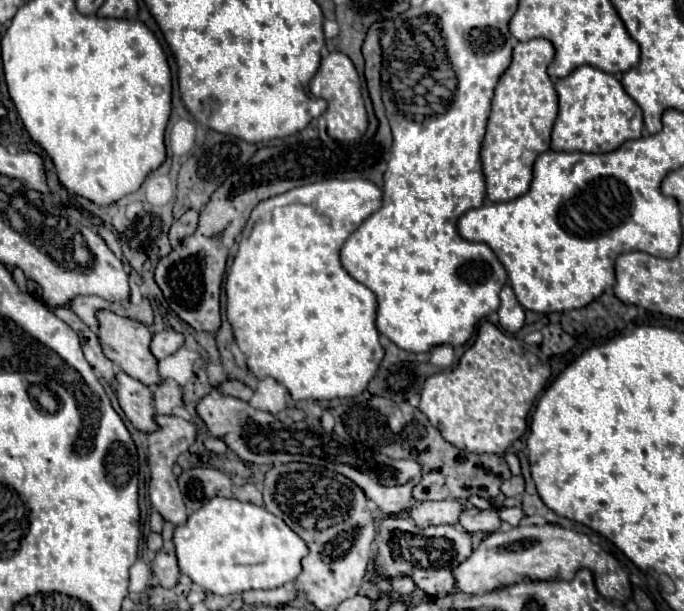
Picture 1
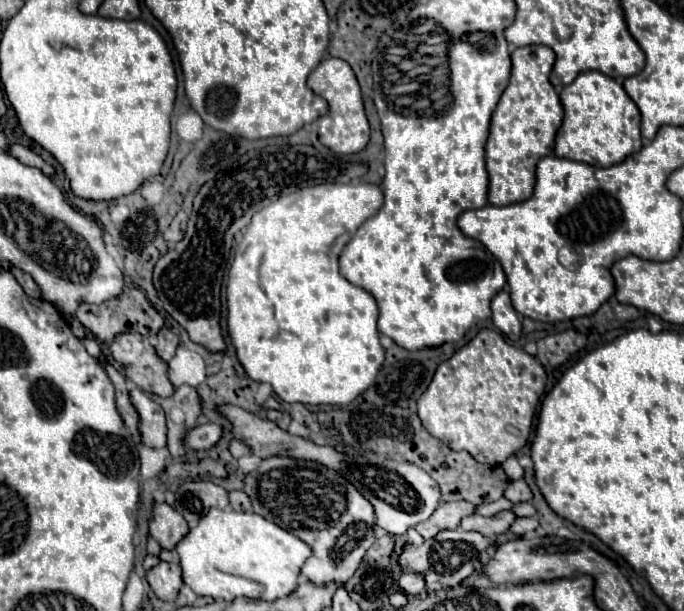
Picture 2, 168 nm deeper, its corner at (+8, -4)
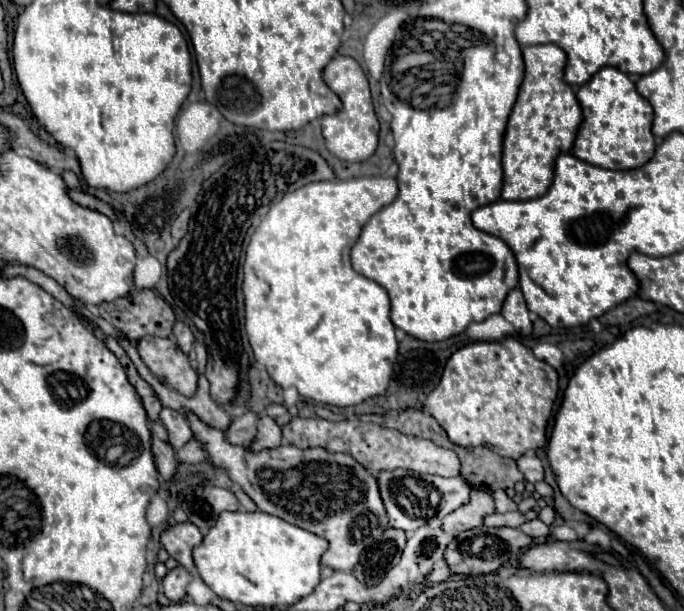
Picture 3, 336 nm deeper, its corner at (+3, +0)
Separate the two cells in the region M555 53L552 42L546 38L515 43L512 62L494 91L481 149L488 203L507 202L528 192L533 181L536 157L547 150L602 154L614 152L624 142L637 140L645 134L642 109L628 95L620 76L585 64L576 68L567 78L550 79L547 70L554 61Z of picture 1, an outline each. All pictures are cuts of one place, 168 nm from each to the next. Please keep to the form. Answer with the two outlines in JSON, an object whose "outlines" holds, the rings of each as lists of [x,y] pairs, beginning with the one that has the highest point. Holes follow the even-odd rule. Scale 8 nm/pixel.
{"outlines":[[[[546,38],[515,43],[512,62],[494,91],[481,149],[488,203],[507,202],[528,192],[536,157],[551,149],[559,98],[547,70],[555,53],[552,42]]],[[[585,64],[567,78],[554,80],[559,110],[551,134],[551,149],[561,152],[602,154],[614,152],[626,141],[645,134],[642,109],[628,95],[620,76]]]]}

